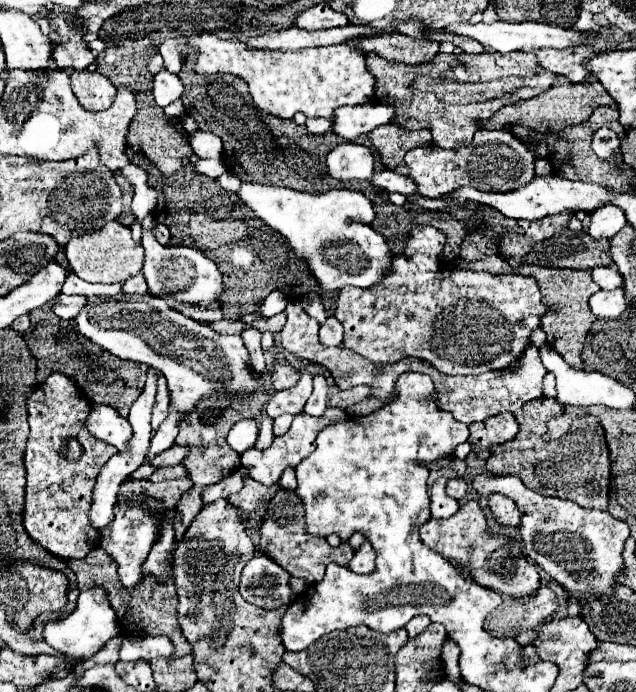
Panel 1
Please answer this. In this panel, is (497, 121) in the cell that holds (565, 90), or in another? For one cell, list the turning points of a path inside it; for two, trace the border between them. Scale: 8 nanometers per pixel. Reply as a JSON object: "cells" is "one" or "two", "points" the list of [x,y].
{"cells":"one","points":[[531,107]]}

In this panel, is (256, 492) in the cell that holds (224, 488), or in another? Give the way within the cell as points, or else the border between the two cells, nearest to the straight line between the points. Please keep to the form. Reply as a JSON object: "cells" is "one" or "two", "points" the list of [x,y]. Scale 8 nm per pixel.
{"cells":"two","points":[[228,499],[232,494],[237,494],[239,492],[239,489],[243,487],[245,477],[250,477]]}

